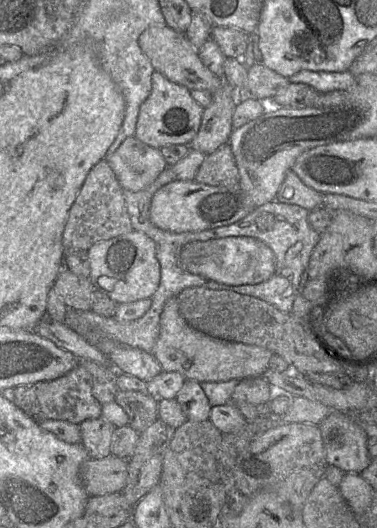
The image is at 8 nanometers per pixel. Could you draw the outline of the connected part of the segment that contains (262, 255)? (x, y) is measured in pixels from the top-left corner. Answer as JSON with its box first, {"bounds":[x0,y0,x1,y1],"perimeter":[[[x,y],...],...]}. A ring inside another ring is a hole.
{"bounds":[80,167,321,353],"perimeter":[[[167,167],[145,189],[123,189],[132,229],[146,234],[156,244],[160,282],[151,297],[149,310],[141,318],[130,322],[119,322],[114,317],[104,317],[92,310],[83,311],[80,316],[90,325],[98,326],[110,338],[152,353],[159,337],[160,317],[165,303],[189,287],[229,290],[253,296],[291,314],[302,274],[321,235],[310,226],[309,211],[295,204],[272,200],[255,207],[247,216],[230,225],[199,232],[174,233],[155,226],[149,214],[155,192],[173,180],[174,173]]]}

